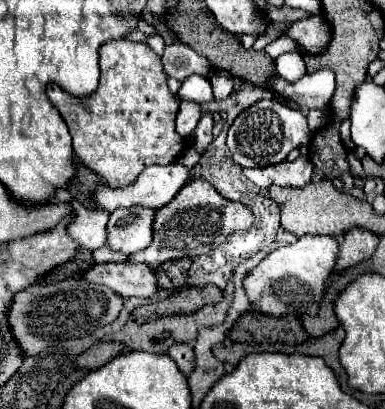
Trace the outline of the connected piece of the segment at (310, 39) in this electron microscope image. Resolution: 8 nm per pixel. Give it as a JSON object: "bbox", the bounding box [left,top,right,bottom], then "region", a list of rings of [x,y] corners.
{"bbox":[282,16,332,52],"region":[[[320,16],[320,20],[292,22],[292,28],[286,28],[282,32],[282,36],[288,36],[288,38],[300,42],[310,52],[324,50],[328,46],[328,40],[332,40],[330,26],[322,16]]]}

